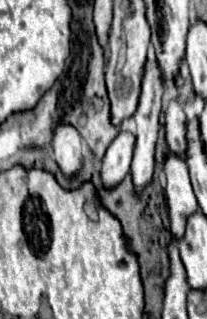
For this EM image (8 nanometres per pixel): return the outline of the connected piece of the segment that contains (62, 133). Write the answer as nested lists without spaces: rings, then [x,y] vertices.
[[[58,126],[52,138],[52,154],[62,174],[66,178],[74,178],[76,172],[80,172],[84,160],[84,146],[80,134],[72,126]]]

